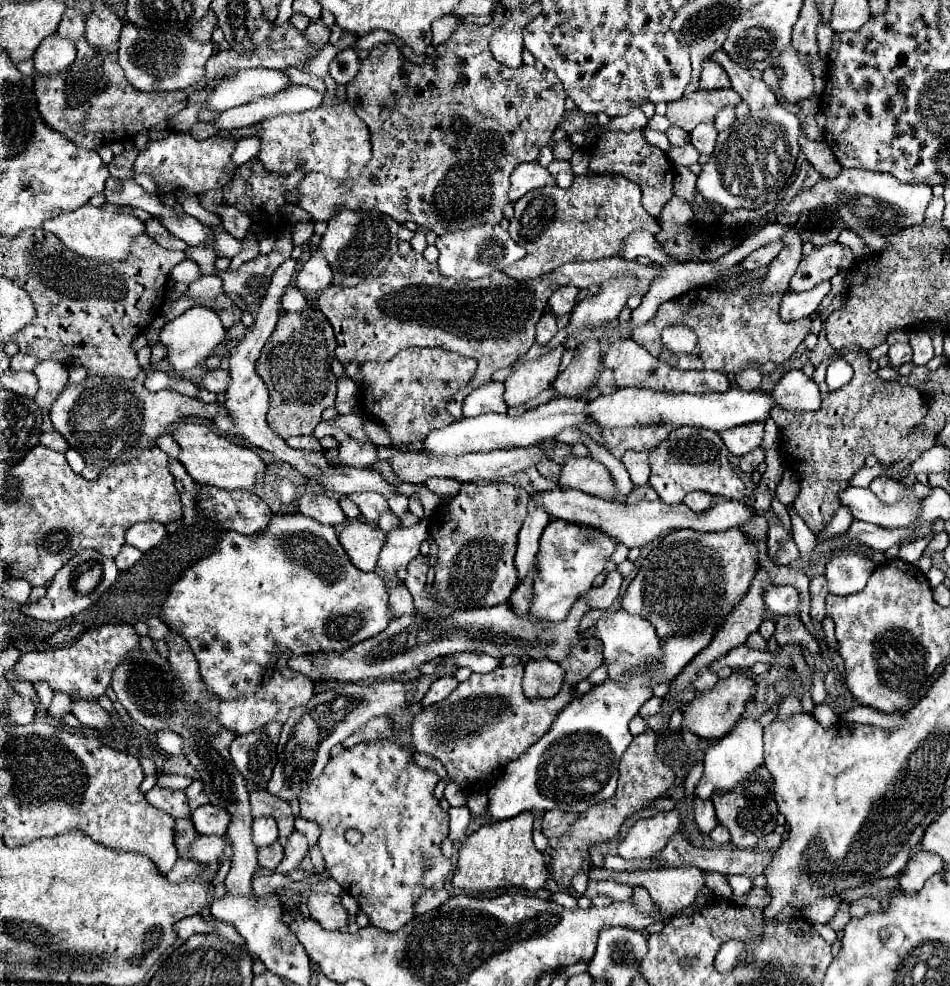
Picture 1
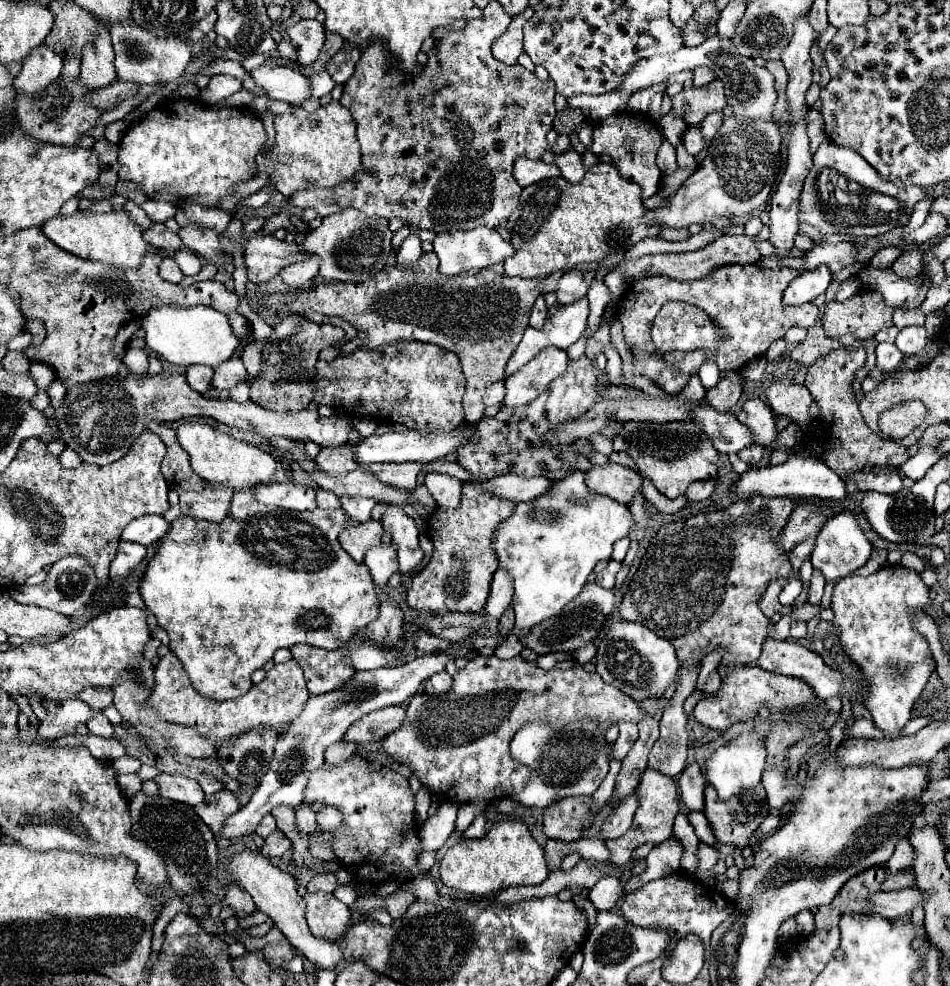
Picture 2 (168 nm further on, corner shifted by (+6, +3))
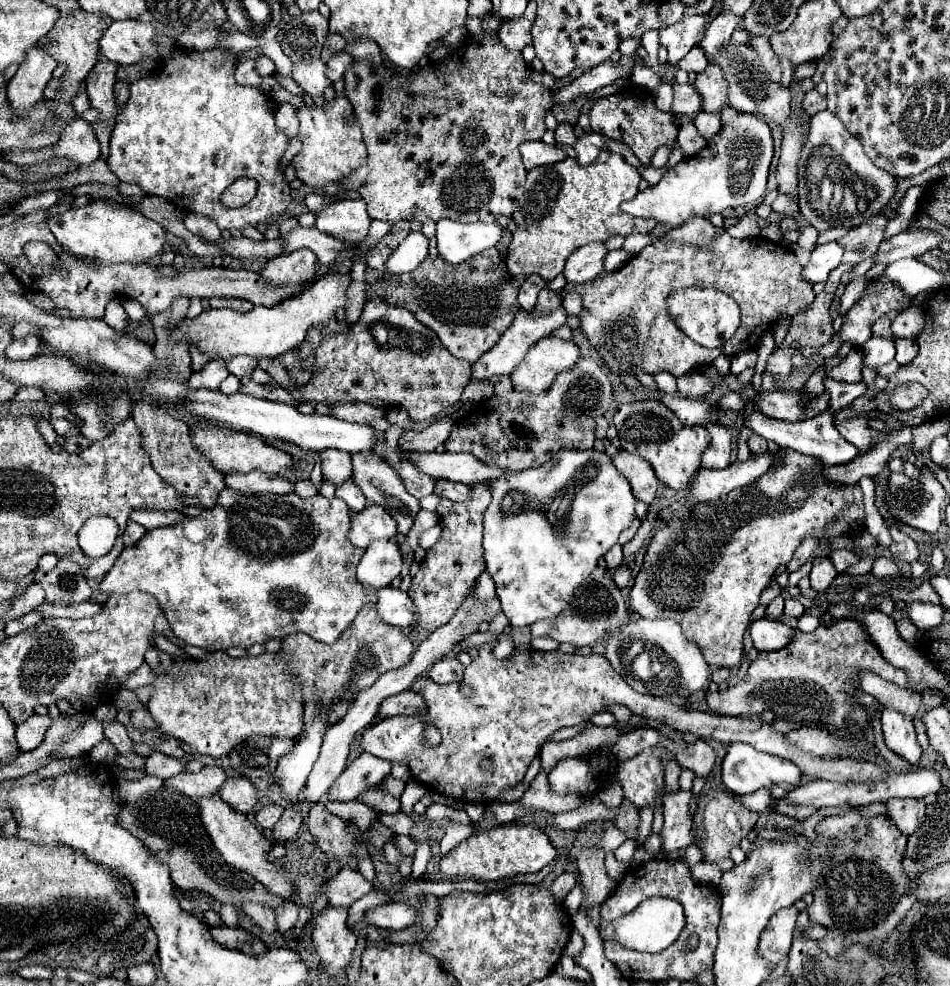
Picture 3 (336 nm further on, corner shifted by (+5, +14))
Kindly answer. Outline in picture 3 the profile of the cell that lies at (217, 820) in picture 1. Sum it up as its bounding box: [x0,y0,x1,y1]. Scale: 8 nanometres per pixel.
[219,777,257,813]

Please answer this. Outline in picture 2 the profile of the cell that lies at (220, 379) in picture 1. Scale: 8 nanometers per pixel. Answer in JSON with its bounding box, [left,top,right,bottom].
[212,358,248,390]

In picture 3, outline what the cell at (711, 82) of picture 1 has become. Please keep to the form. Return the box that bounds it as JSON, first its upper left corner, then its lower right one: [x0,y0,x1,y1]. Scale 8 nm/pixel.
[678,46,709,73]

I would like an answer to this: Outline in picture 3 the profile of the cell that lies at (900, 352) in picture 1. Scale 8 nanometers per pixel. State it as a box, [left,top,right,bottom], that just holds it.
[863,337,895,371]

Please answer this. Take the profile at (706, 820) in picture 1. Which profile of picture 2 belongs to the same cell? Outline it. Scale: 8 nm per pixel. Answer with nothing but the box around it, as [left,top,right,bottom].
[678,764,706,812]

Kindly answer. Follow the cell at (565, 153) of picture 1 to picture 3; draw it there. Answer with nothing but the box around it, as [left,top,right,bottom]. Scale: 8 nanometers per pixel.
[555,123,577,145]

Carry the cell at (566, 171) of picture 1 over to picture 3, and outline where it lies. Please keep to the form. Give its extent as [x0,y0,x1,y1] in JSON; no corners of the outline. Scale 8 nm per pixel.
[573,133,607,165]

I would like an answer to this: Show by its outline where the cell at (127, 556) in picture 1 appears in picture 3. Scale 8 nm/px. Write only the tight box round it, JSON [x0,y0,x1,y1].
[123,521,145,547]

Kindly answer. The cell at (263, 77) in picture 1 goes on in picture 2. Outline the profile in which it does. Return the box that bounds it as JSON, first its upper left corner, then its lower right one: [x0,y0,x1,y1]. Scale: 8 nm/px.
[252,60,310,106]

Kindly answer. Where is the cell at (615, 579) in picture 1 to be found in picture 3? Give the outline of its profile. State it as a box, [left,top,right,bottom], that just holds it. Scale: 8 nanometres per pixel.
[605,543,623,569]

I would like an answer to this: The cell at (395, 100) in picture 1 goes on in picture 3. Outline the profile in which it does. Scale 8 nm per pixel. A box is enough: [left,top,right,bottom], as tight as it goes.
[343,13,551,223]

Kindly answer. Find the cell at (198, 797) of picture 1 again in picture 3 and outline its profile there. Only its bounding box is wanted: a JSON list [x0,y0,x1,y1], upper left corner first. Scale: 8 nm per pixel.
[145,751,185,779]

